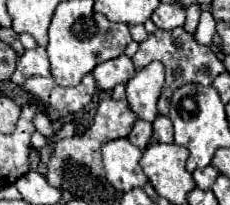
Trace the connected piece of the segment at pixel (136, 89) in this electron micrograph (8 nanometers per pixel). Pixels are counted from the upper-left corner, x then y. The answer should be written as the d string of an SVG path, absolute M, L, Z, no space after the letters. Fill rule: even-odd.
M152 61L148 67L140 69L126 83L126 99L132 111L146 121L156 119L156 101L160 97L164 85L164 65L160 61Z

